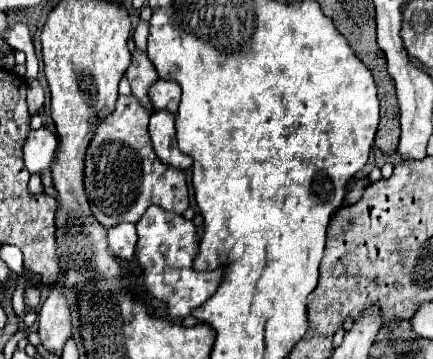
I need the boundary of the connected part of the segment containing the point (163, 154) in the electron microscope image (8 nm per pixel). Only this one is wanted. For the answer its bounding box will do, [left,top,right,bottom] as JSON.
[149,111,193,169]

